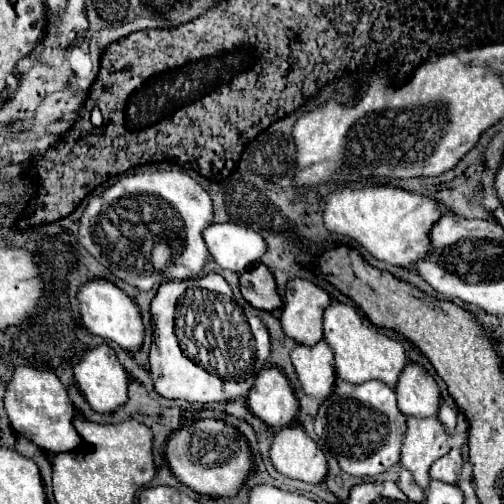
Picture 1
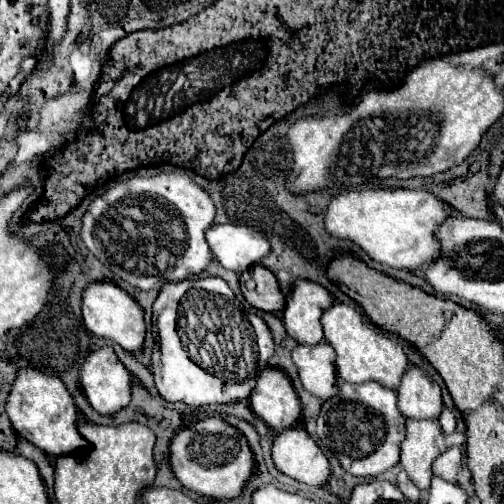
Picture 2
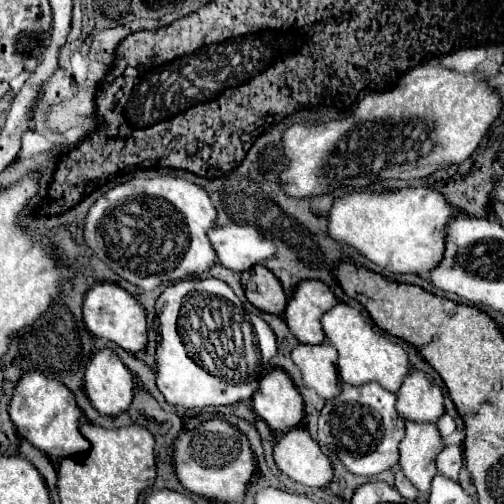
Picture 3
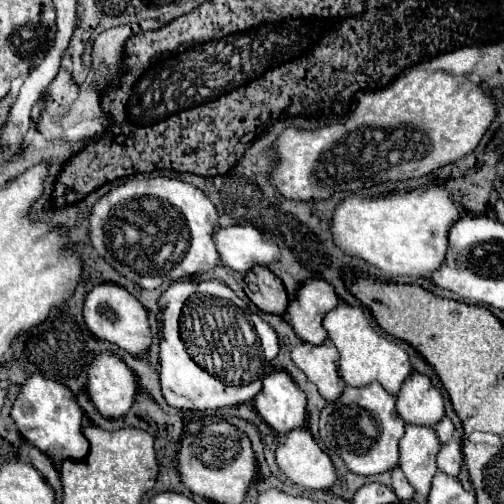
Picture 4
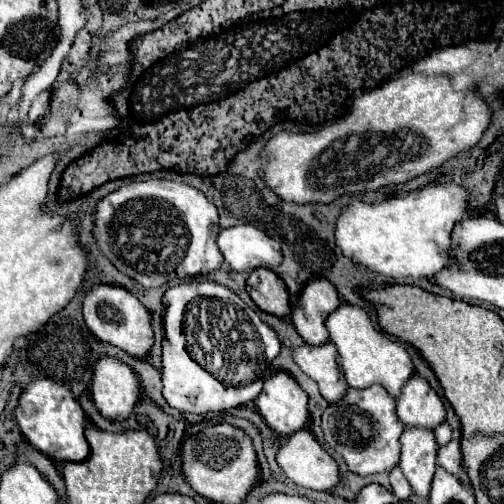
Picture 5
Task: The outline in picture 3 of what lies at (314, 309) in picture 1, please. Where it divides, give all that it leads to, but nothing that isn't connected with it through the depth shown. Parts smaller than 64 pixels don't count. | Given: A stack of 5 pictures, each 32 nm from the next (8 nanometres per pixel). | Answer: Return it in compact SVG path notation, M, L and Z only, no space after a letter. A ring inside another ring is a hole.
M316 280L298 282L292 298L284 310L284 322L292 336L302 344L320 344L324 342L324 330L320 318L336 304L332 290Z

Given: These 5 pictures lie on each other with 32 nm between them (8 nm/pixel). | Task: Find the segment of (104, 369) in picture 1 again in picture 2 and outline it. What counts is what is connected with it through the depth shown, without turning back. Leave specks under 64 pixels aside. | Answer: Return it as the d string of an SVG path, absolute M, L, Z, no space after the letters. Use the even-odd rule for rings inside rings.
M110 346L88 354L78 370L78 382L90 406L100 414L114 414L130 402L132 376Z

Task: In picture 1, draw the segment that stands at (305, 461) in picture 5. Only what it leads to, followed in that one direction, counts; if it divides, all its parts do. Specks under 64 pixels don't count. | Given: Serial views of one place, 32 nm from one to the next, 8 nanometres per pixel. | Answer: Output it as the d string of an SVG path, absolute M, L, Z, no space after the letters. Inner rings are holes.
M298 424L276 432L270 444L270 460L280 474L312 484L322 482L328 470L322 450Z

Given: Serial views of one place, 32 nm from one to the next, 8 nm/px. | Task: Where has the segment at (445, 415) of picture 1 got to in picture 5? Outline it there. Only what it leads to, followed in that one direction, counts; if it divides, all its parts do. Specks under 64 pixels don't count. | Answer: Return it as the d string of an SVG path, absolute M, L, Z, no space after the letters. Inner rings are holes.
M442 422L440 426L436 426L436 428L434 428L434 434L436 434L438 444L442 446L442 444L446 444L446 442L450 440L450 436L452 436L452 426L450 426L448 422Z

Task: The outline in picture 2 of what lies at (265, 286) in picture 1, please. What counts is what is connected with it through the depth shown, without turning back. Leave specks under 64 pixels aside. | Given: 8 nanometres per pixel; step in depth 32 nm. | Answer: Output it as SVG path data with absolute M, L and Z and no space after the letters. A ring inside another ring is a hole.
M262 264L252 266L240 276L240 288L248 304L264 312L280 312L284 308L284 296L278 288L276 276Z

